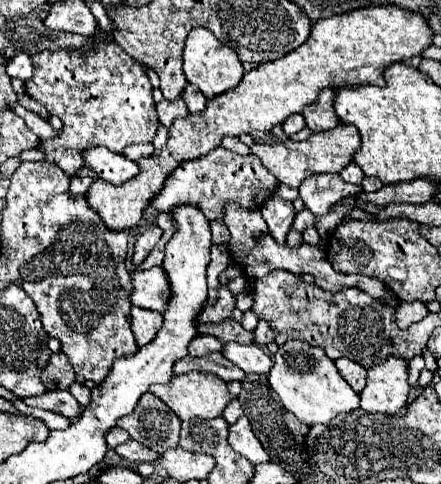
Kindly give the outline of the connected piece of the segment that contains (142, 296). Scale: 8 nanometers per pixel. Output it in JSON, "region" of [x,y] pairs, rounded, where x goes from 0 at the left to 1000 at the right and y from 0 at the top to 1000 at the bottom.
{"region":[[[349,550],[331,562],[299,562],[295,574],[299,574],[299,587],[304,587],[304,603],[295,612],[299,628],[372,649],[376,628],[390,612],[385,583],[376,574],[372,554]]]}

